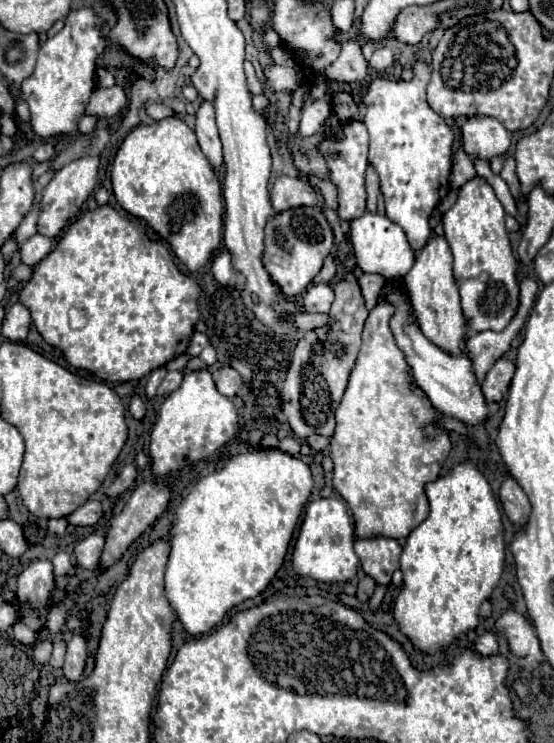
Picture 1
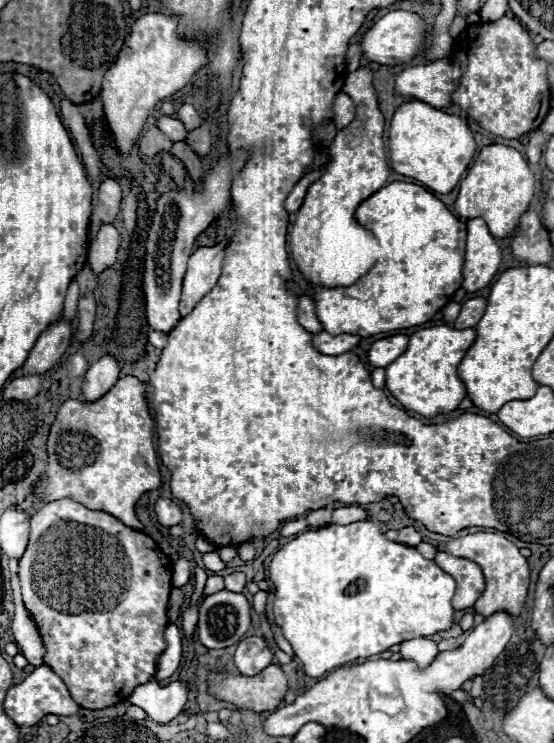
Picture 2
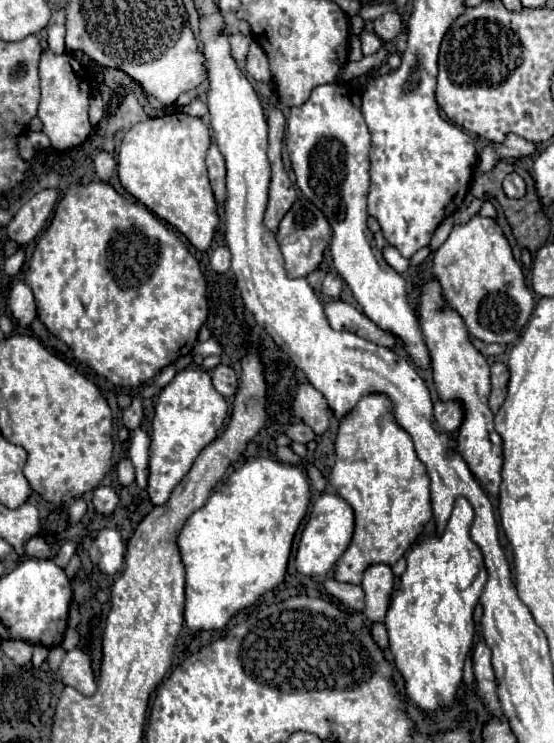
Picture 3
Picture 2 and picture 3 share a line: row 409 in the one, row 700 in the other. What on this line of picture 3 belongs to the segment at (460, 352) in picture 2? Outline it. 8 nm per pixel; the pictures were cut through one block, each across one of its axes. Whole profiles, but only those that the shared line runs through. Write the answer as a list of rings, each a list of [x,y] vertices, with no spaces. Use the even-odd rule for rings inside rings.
[[[458,498],[454,512],[448,520],[448,526],[442,538],[434,536],[418,542],[406,556],[408,568],[400,578],[400,586],[394,592],[392,604],[386,614],[386,630],[390,636],[390,650],[394,656],[396,670],[404,680],[406,700],[424,712],[436,712],[438,708],[452,708],[456,702],[458,686],[462,684],[464,660],[472,648],[474,638],[474,620],[472,612],[478,604],[480,594],[486,584],[486,568],[480,554],[480,548],[470,540],[470,524],[474,520],[474,510],[466,498]]]

